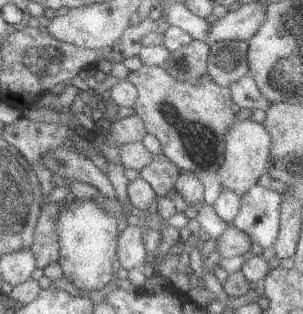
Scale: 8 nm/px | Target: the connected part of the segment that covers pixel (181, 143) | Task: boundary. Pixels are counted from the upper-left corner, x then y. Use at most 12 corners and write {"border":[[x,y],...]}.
{"border":[[141,63],[133,113],[180,172],[223,160],[228,87]]}

